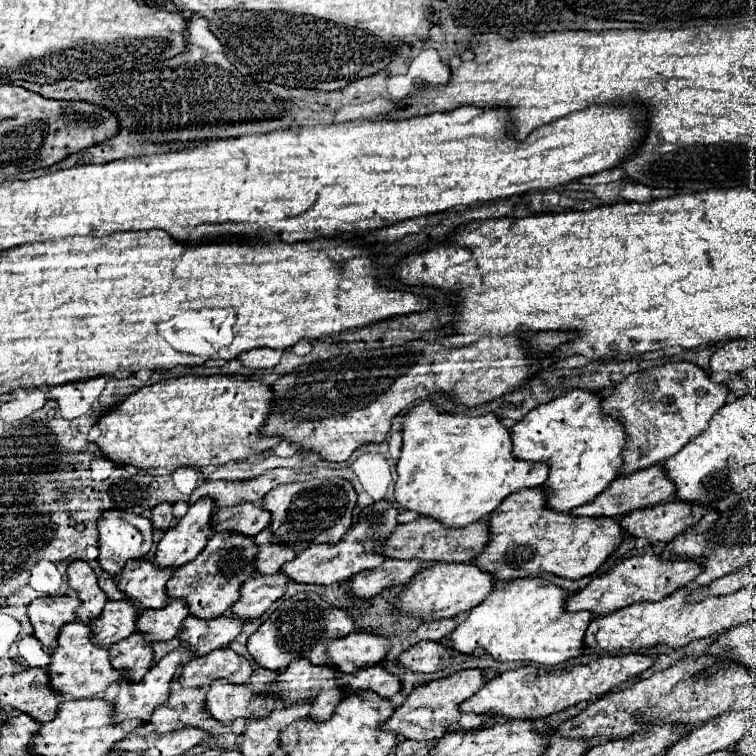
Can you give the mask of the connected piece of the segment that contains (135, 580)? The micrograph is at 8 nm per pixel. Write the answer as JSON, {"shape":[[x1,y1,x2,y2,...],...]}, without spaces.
{"shape":[[137,559,137,561,129,561,125,563,123,571,115,577,117,587,125,593,127,599,131,599,133,603,139,605,139,609,161,609,167,605,169,595,165,593,165,583,171,579,171,571,167,569,159,569,155,567,151,561,147,559]]}

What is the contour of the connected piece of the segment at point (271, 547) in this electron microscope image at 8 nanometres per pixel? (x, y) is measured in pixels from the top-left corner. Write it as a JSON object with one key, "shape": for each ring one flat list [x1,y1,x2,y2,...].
{"shape":[[269,529,255,535,253,543,257,543,257,547,261,547,261,553,257,553,257,559,255,559,257,571,261,575,277,573,283,563,287,563,289,559,295,557,295,551,291,547,281,545,281,543,271,543,271,531]]}

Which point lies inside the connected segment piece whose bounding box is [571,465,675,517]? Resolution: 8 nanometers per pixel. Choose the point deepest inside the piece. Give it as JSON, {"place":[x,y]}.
{"place":[648,487]}

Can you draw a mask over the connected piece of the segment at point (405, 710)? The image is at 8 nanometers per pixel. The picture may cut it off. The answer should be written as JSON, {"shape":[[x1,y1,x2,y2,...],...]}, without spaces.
{"shape":[[467,669,467,671,453,673,445,679,415,687,411,695,407,697,407,701,393,711,393,715,389,717,389,723,385,723,385,731,397,731,397,735,403,735,405,739,413,739,413,741,437,741,453,731,479,729,491,717,475,715,475,713,461,713,459,705,461,701,477,693,481,685,485,685,485,677,479,673,479,669]]}

